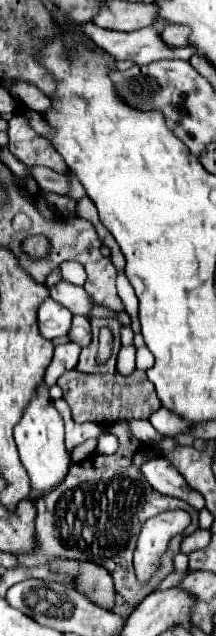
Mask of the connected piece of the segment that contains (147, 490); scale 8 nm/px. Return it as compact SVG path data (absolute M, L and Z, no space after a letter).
M127 421L114 422L107 428L107 432L119 438L119 452L115 452L113 456L89 456L79 464L71 464L69 476L57 488L37 500L35 538L39 548L35 548L33 554L19 556L19 562L27 568L45 564L51 556L95 562L111 570L117 592L131 608L135 608L151 590L159 586L143 586L135 580L133 550L139 536L139 526L151 516L157 516L165 510L181 508L187 510L193 518L191 526L185 532L191 534L199 528L199 512L183 500L155 492L147 484L147 480L143 480L141 464L147 462L147 456L143 452L145 448L141 440L133 440Z

